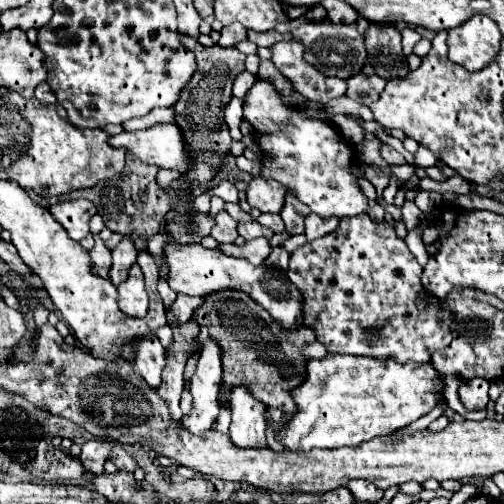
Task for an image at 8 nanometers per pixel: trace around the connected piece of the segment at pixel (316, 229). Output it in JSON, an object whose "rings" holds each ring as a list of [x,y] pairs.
{"rings":[[[310,213],[308,219],[306,219],[306,237],[308,237],[308,241],[314,241],[318,237],[324,237],[324,235],[332,233],[336,229],[336,225],[338,225],[336,217],[332,217],[332,219],[320,219],[318,215]]]}

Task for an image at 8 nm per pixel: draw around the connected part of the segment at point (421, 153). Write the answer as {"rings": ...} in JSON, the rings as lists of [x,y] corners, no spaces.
{"rings":[[[418,145],[418,151],[414,153],[414,163],[420,167],[430,167],[430,165],[438,163],[438,159],[426,145]]]}

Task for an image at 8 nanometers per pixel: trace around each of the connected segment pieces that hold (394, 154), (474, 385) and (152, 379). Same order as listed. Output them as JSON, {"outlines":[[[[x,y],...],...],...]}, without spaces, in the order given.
{"outlines":[[[[382,145],[380,153],[382,153],[382,157],[384,157],[390,165],[404,165],[404,163],[406,163],[406,159],[404,159],[398,151],[394,151],[390,145]]],[[[470,379],[470,381],[462,381],[460,389],[458,389],[458,395],[460,395],[460,401],[462,405],[468,409],[468,411],[478,411],[478,409],[484,409],[490,401],[488,397],[488,387],[490,383],[486,379]]],[[[148,337],[148,339],[140,339],[136,343],[136,349],[138,349],[138,355],[134,359],[136,371],[144,377],[144,381],[152,389],[158,389],[162,385],[162,369],[166,365],[164,347],[156,337]]]]}

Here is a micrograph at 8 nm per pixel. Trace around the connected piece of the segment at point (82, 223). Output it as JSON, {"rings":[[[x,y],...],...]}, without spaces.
{"rings":[[[76,199],[76,201],[60,201],[50,207],[52,215],[60,221],[60,225],[72,235],[72,239],[80,241],[90,233],[88,221],[96,213],[96,207],[88,199]]]}

